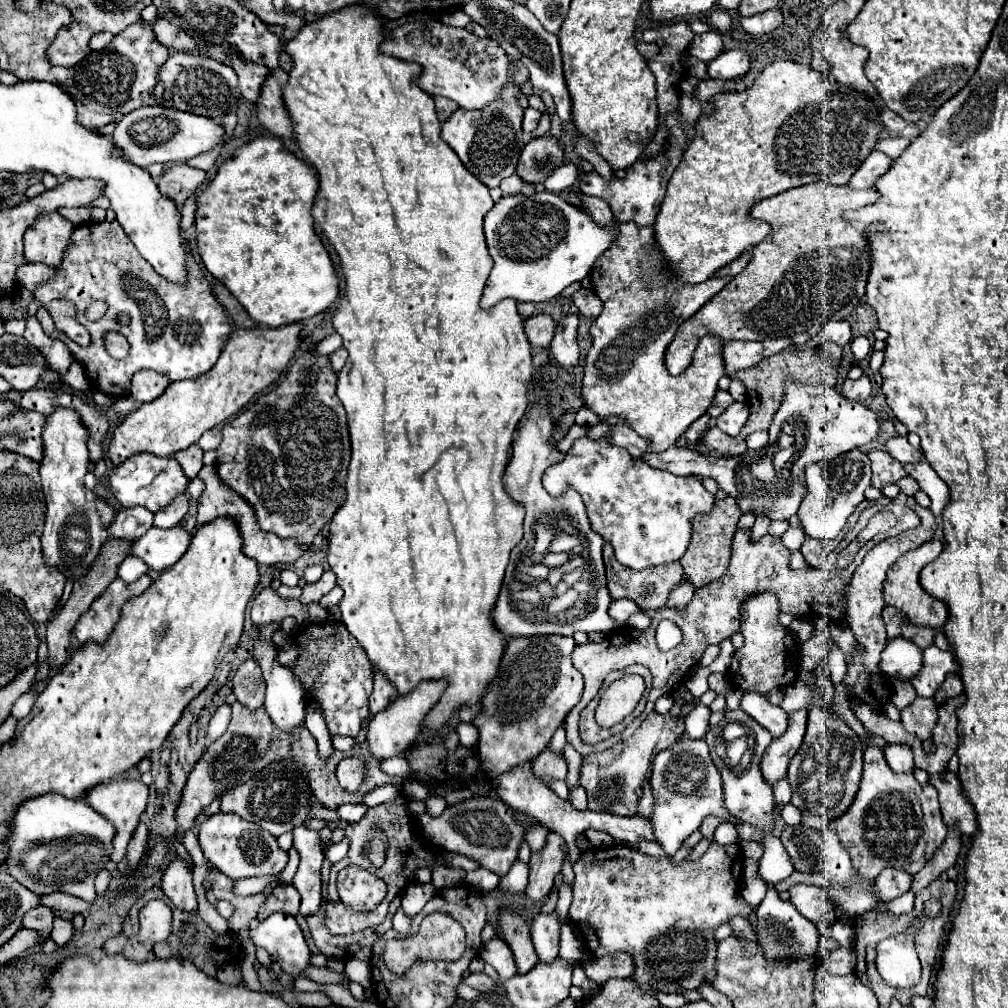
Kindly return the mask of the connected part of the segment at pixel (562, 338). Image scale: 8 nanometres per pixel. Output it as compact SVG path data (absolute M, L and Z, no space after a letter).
M568 314L558 322L554 340L550 344L550 354L560 362L564 368L572 368L578 364L578 344L576 344L576 328L578 328L578 314Z

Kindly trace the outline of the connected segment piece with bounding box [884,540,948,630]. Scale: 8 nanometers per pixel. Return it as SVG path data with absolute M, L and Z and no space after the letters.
M930 540L930 542L924 542L922 546L906 552L906 554L900 556L900 558L896 560L896 564L888 570L888 578L886 578L886 582L884 582L884 600L886 600L888 606L894 606L894 608L902 610L912 624L916 624L916 626L926 626L926 628L934 628L934 630L944 626L948 608L944 608L944 606L940 604L940 600L928 596L928 594L922 590L922 586L920 586L920 582L918 582L918 574L920 574L920 570L922 570L926 564L930 564L932 560L938 558L938 552L940 552L942 548L944 548L944 546L942 546L940 540Z

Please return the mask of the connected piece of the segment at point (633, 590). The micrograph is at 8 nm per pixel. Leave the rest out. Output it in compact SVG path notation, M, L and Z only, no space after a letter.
M604 544L604 564L606 564L606 582L608 582L610 596L612 598L634 600L640 610L658 610L658 608L664 608L666 602L668 602L670 592L682 582L682 576L684 576L682 568L680 568L680 562L652 566L652 568L644 568L644 570L632 570L628 566L622 566L612 556L612 548L608 548L608 544Z

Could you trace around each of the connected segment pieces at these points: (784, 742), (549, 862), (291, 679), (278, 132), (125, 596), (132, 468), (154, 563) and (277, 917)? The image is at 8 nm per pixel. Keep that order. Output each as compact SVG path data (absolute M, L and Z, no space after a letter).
M804 708L790 712L786 734L780 740L774 740L766 748L766 752L760 760L760 772L770 786L774 786L780 778L786 776L788 764L802 744L802 738L806 732L806 718L808 718L808 710L804 710Z
M550 832L546 836L546 844L538 852L532 852L530 862L528 862L528 866L530 866L528 886L524 890L528 900L540 902L542 898L548 896L548 892L554 884L554 876L562 868L562 860L564 860L562 846L564 846L564 842L560 840L560 836Z
M254 638L254 660L260 664L262 668L262 676L266 680L266 712L272 718L272 722L276 724L276 728L282 728L284 732L298 728L304 724L304 704L306 704L306 692L300 684L300 680L292 674L292 670L288 666L278 664L276 660L278 656L278 648L272 640L262 640L262 638Z
M280 68L270 70L270 76L268 76L266 84L262 86L262 96L256 102L258 120L270 134L296 140L292 120L290 120L290 114L288 114L284 98L282 98L282 86L286 82L288 82L288 72L280 70Z
M148 574L140 576L136 582L126 584L120 578L116 578L108 590L99 596L74 626L74 636L80 642L98 642L102 644L110 632L114 630L120 608L126 600L130 600L136 594L142 594L152 584L152 578Z
M136 454L128 458L124 464L114 468L108 482L110 482L110 490L114 498L118 500L118 504L122 504L124 508L132 508L140 504L152 512L158 512L162 508L160 504L172 502L188 486L188 478L174 458L156 458L148 454Z
M180 522L166 530L152 526L144 536L136 540L136 548L132 548L132 556L142 558L152 570L162 572L184 556L190 540L192 534Z
M276 912L260 922L258 928L244 928L234 932L234 936L238 942L250 938L254 946L264 948L292 978L302 976L304 970L310 966L310 948L298 922L290 914Z

